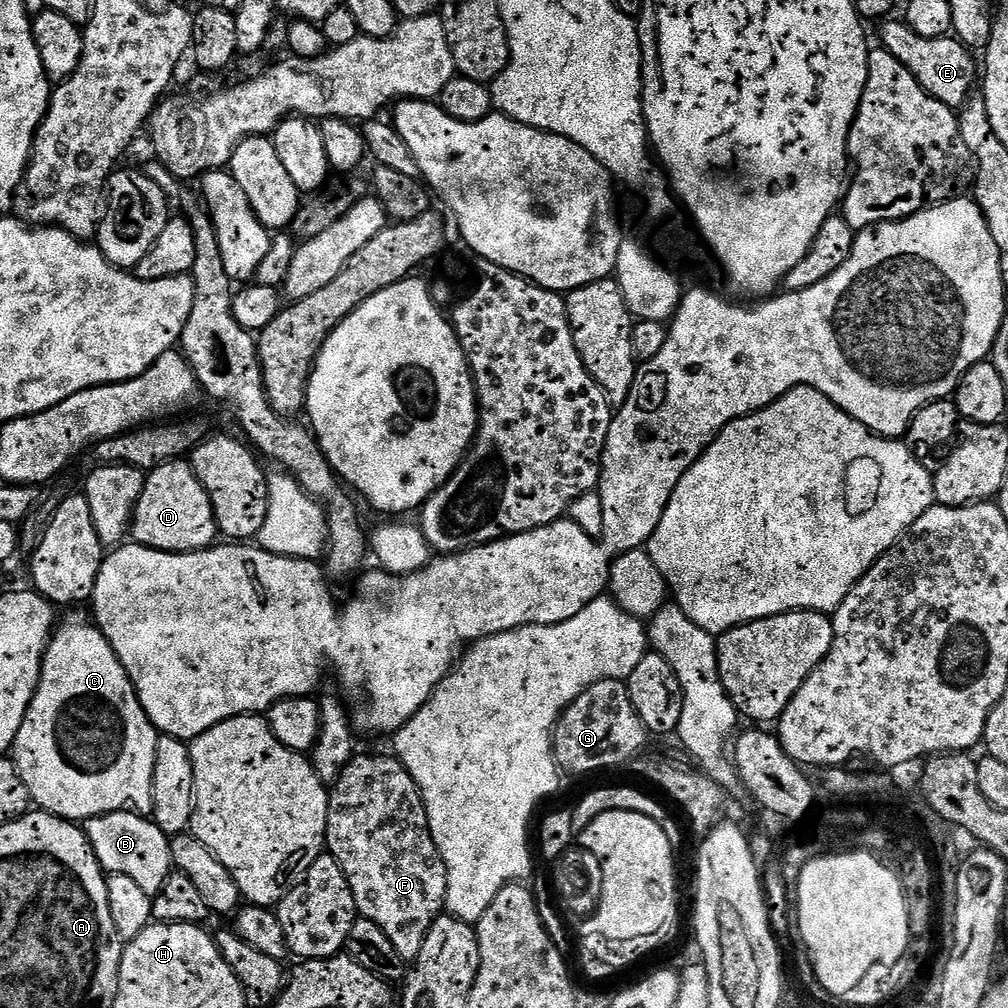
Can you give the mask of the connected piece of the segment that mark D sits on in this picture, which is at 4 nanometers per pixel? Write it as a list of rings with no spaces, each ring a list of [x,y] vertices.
[[[183,459],[169,460],[147,473],[144,489],[132,511],[130,536],[137,544],[163,552],[197,552],[217,543],[212,503],[191,463]]]

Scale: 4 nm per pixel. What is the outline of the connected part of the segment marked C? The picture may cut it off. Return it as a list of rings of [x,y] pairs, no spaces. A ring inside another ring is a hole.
[[[87,615],[85,616],[72,616],[64,625],[61,623],[49,641],[48,648],[44,652],[44,661],[40,667],[40,681],[36,687],[36,693],[26,710],[26,718],[18,730],[16,741],[12,743],[10,756],[11,759],[16,761],[16,769],[18,774],[22,774],[22,782],[26,782],[26,786],[30,790],[33,805],[37,809],[49,812],[51,816],[61,816],[64,820],[83,822],[107,812],[131,810],[141,814],[148,814],[152,811],[154,754],[156,753],[160,736],[155,726],[150,722],[150,718],[140,701],[140,695],[136,693],[136,687],[130,682],[130,678],[126,674],[118,654],[114,654],[110,642],[105,638],[104,631],[101,628],[97,628]]]

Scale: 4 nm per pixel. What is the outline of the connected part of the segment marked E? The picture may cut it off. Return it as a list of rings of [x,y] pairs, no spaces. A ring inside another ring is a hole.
[[[900,18],[885,19],[882,27],[879,43],[890,54],[894,54],[894,58],[898,58],[898,62],[902,62],[910,74],[918,78],[920,85],[931,96],[953,110],[959,110],[968,103],[973,95],[972,87],[978,84],[978,60],[972,57],[975,55],[967,44],[951,35],[927,40],[922,38],[922,34],[914,34],[911,26]]]

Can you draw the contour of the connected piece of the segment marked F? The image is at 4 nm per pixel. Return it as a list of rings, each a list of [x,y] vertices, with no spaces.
[[[392,754],[360,755],[353,755],[352,761],[340,771],[340,776],[331,781],[324,843],[338,866],[342,866],[346,882],[350,882],[357,913],[363,919],[374,922],[374,926],[382,926],[382,934],[390,938],[400,959],[412,962],[422,950],[422,942],[430,926],[445,911],[448,899],[446,862],[432,837],[420,788],[404,763]]]

